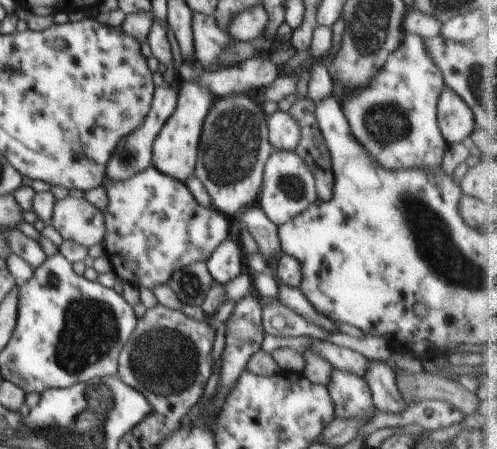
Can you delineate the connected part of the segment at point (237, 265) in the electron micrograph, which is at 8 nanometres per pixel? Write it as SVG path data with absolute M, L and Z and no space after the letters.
M225 240L205 262L216 283L225 285L234 280L242 270L242 252L234 240Z

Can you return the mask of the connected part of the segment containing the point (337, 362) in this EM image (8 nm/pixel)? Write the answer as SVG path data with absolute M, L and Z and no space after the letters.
M326 339L310 342L307 352L318 354L324 360L328 360L334 368L342 370L342 372L348 372L348 374L356 374L360 378L366 376L366 370L370 366L370 360L361 353L334 345Z

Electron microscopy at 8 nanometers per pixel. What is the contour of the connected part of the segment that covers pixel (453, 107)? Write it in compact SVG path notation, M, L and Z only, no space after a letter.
M446 86L438 98L437 123L448 145L460 144L467 148L469 138L474 132L474 114L470 107L451 88Z

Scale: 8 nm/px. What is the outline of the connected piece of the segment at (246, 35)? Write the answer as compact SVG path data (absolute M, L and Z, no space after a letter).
M258 4L236 14L228 24L228 33L235 40L252 41L264 37L268 22L268 12L262 4Z

